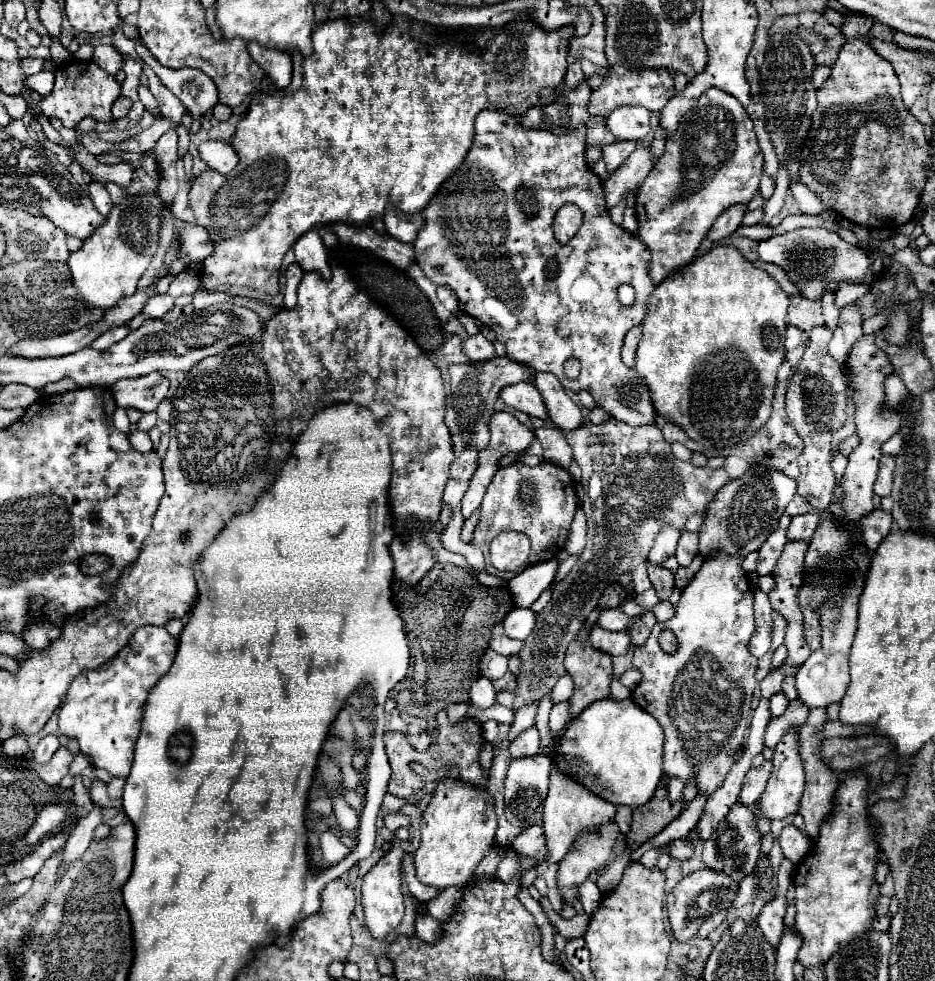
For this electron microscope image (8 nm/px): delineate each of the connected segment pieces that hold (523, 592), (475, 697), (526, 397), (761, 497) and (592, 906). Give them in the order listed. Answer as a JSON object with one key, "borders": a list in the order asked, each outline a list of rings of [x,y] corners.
{"borders":[[[[553,558],[549,562],[539,562],[537,566],[527,566],[521,574],[509,580],[509,590],[513,600],[521,608],[529,608],[539,594],[553,584],[553,576],[557,572],[559,562]]],[[[479,678],[473,682],[469,692],[469,704],[481,710],[487,710],[493,704],[497,704],[497,690],[493,688],[489,678]]],[[[519,382],[513,386],[505,386],[501,390],[501,400],[507,406],[521,410],[529,416],[537,416],[543,420],[547,418],[547,410],[545,410],[545,404],[541,400],[541,394],[537,392],[537,388],[531,382]]],[[[757,464],[741,478],[725,484],[709,504],[705,522],[699,530],[699,554],[705,558],[719,550],[729,556],[747,556],[749,552],[759,550],[767,536],[777,528],[779,518],[795,492],[797,484],[789,476],[767,468],[765,464]]],[[[585,880],[585,882],[579,886],[579,896],[581,896],[581,904],[583,904],[585,914],[587,914],[587,916],[593,916],[593,914],[595,914],[593,910],[597,910],[597,908],[599,908],[597,904],[601,902],[601,892],[599,892],[597,884],[591,882],[591,880]]]]}

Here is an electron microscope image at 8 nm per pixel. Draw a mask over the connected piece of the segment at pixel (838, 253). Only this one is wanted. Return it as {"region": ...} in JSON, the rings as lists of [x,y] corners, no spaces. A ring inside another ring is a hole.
{"region":[[[797,228],[787,234],[775,234],[759,240],[757,254],[759,260],[783,268],[807,300],[821,300],[825,290],[835,292],[841,282],[865,282],[871,266],[871,254],[865,248],[845,242],[837,230],[829,228]]]}

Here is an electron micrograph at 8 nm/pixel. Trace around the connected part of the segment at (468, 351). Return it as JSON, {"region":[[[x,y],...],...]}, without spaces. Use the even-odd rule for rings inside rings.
{"region":[[[479,332],[475,336],[467,336],[463,342],[461,342],[461,348],[463,348],[463,354],[471,360],[471,362],[477,362],[477,360],[489,360],[495,356],[495,350],[493,350],[493,344]]]}

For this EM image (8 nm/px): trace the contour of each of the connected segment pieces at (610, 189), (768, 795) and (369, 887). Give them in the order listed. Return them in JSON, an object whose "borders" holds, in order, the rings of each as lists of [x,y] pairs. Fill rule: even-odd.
{"borders":[[[[639,146],[627,160],[617,168],[605,182],[603,182],[603,192],[605,192],[605,204],[607,208],[613,208],[621,202],[621,198],[627,192],[633,192],[641,186],[641,182],[647,178],[647,174],[653,168],[653,156],[649,148]]],[[[789,732],[775,746],[771,776],[767,780],[767,786],[765,786],[761,798],[753,806],[755,820],[761,820],[761,818],[781,820],[781,818],[785,818],[789,814],[797,814],[799,812],[799,802],[801,802],[801,796],[803,796],[803,782],[805,782],[805,772],[803,772],[801,758],[797,754],[797,732]]],[[[393,846],[363,878],[361,902],[365,912],[365,926],[375,940],[385,940],[401,924],[405,914],[403,892],[401,892],[401,858],[403,850],[399,846]]]]}

